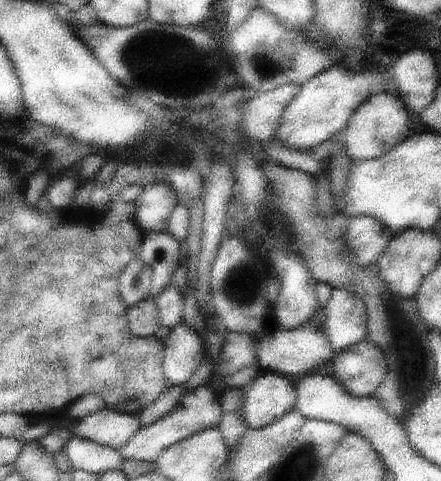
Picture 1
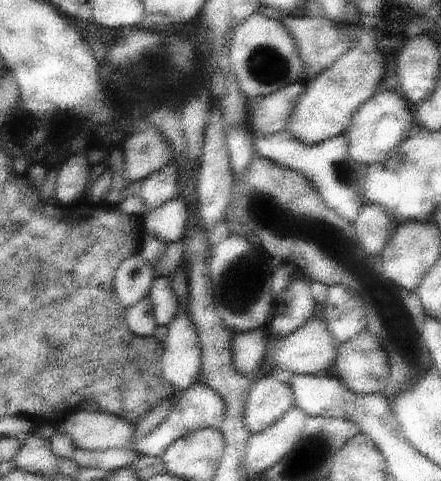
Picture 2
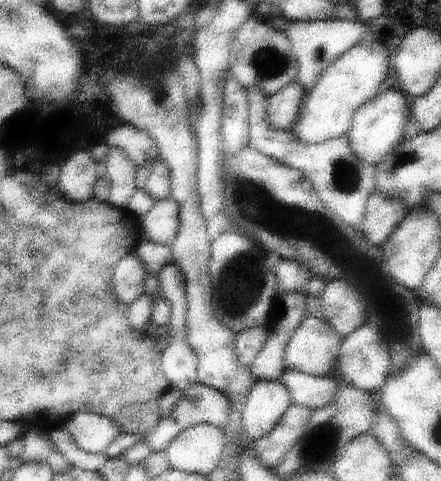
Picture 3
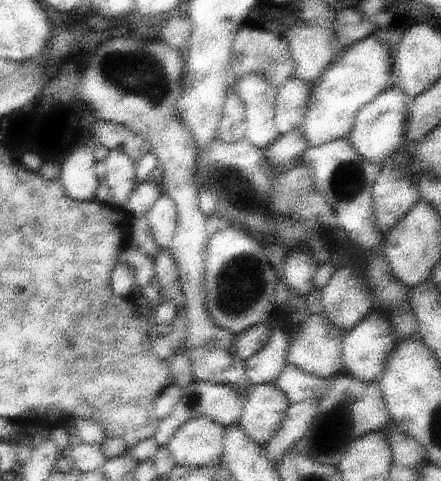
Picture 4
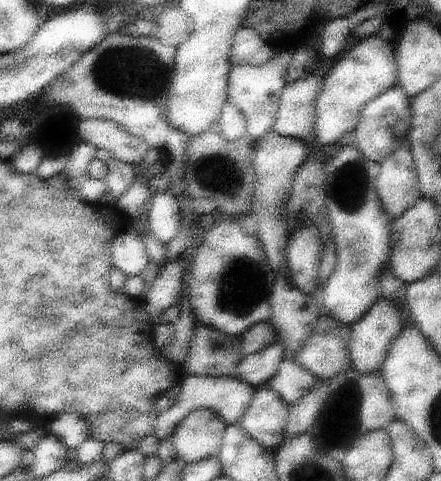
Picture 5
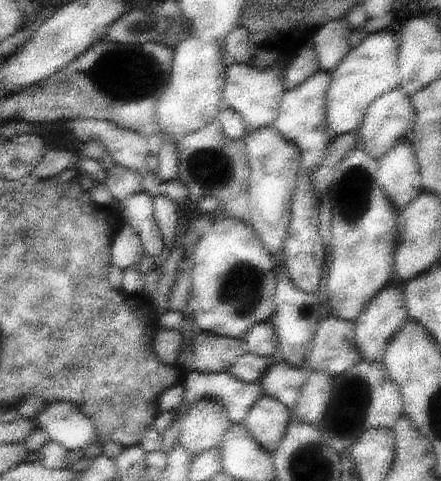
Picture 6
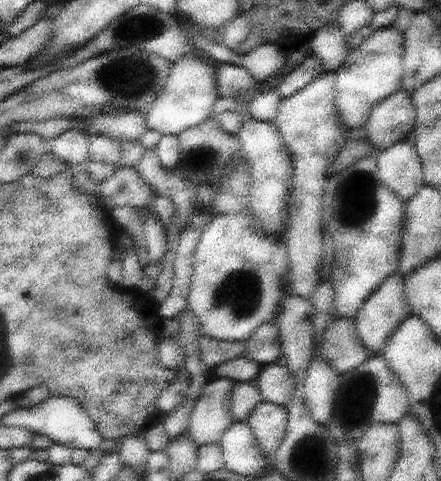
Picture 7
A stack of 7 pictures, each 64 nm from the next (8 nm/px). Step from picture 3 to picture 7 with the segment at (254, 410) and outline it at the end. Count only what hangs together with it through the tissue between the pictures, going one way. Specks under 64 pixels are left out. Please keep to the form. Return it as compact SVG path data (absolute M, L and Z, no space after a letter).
M263 400L249 418L249 426L261 446L261 454L275 460L279 446L287 440L289 432L289 408Z

